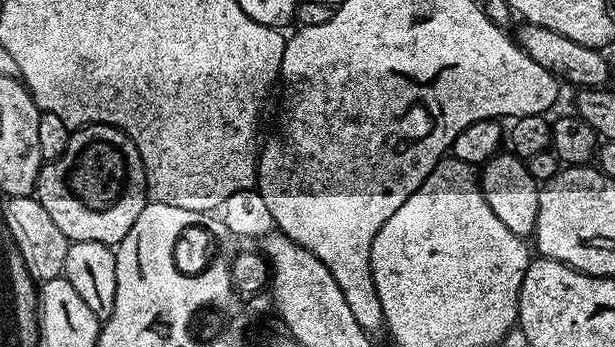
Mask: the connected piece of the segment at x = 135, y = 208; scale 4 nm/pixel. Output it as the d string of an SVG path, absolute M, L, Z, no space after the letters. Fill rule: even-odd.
M95 124L74 129L65 151L42 165L35 196L70 243L98 242L116 247L131 232L131 224L139 220L147 201L139 148L114 126Z

